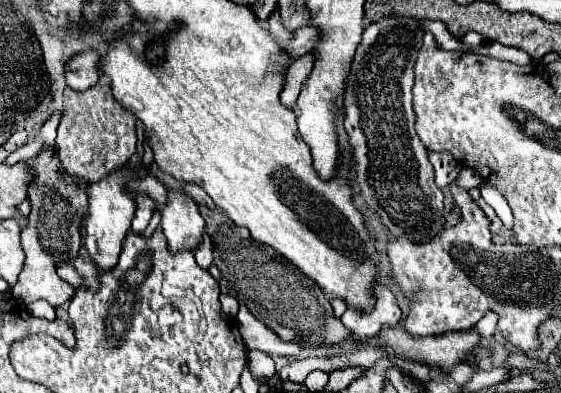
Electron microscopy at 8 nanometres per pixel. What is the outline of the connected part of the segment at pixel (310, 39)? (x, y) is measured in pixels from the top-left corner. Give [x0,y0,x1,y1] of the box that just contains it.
[285,26,319,62]

